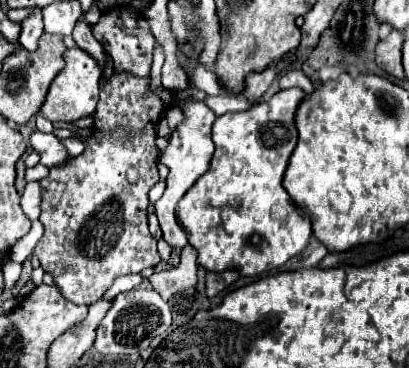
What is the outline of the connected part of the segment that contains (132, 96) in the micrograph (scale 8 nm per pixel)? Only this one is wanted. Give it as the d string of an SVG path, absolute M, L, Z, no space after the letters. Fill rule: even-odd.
M112 74L110 80L102 80L102 84L100 84L100 100L98 100L98 108L96 108L96 114L94 114L94 116L96 116L96 126L100 128L100 130L96 130L98 134L94 134L94 136L90 136L88 140L84 140L84 144L86 144L84 154L80 154L80 156L76 156L76 158L70 158L70 162L68 162L66 166L50 168L50 174L48 174L44 180L40 180L40 186L42 186L42 214L40 214L40 222L44 224L44 236L42 236L40 242L36 244L34 254L40 258L40 264L42 264L44 272L52 274L54 284L58 286L60 294L62 294L64 298L68 298L70 302L74 302L74 304L86 304L86 306L90 306L92 302L96 302L96 300L100 300L100 298L104 296L104 292L112 286L112 282L114 282L118 276L142 272L142 270L148 268L148 266L154 266L154 268L156 268L156 266L160 264L160 256L158 256L158 250L156 250L156 238L148 232L148 192L150 192L150 188L160 180L158 168L156 168L156 164L158 164L158 148L156 148L156 142L154 142L154 138L156 138L154 124L158 122L158 118L160 118L168 108L166 108L166 104L160 100L160 92L162 92L164 88L158 88L154 94L150 94L150 92L148 92L148 84L150 84L150 78L132 78L130 74ZM132 116L136 116L136 120L140 122L140 124L134 126L134 128L130 128L130 124L124 122L124 118L132 118Z

